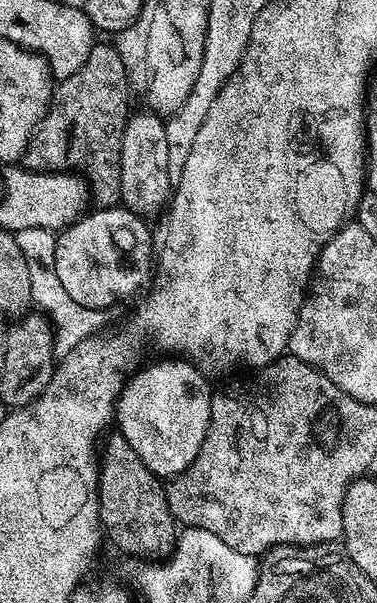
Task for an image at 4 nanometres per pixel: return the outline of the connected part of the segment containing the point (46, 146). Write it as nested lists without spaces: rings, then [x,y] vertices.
[[[95,43],[88,62],[55,87],[50,110],[34,133],[25,159],[38,159],[46,170],[69,170],[81,176],[90,186],[95,205],[103,209],[115,207],[122,195],[120,150],[126,121],[132,115],[130,96],[130,80],[117,47],[113,43]]]

